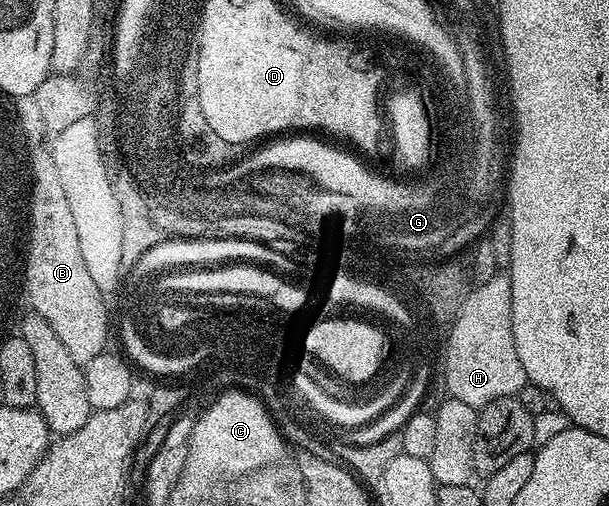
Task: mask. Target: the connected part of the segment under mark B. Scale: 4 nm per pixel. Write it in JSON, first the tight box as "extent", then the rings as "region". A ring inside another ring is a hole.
{"extent":[25,149,107,366],"region":[[[36,149],[29,158],[30,167],[30,201],[29,209],[35,212],[35,244],[29,249],[25,258],[25,288],[27,284],[27,300],[31,303],[30,311],[41,317],[53,328],[53,334],[61,338],[65,350],[80,366],[86,366],[97,354],[101,354],[107,347],[107,308],[103,305],[104,293],[97,290],[97,282],[89,275],[88,267],[81,258],[80,240],[73,222],[69,202],[59,184],[59,176],[53,164],[48,149]]]}

